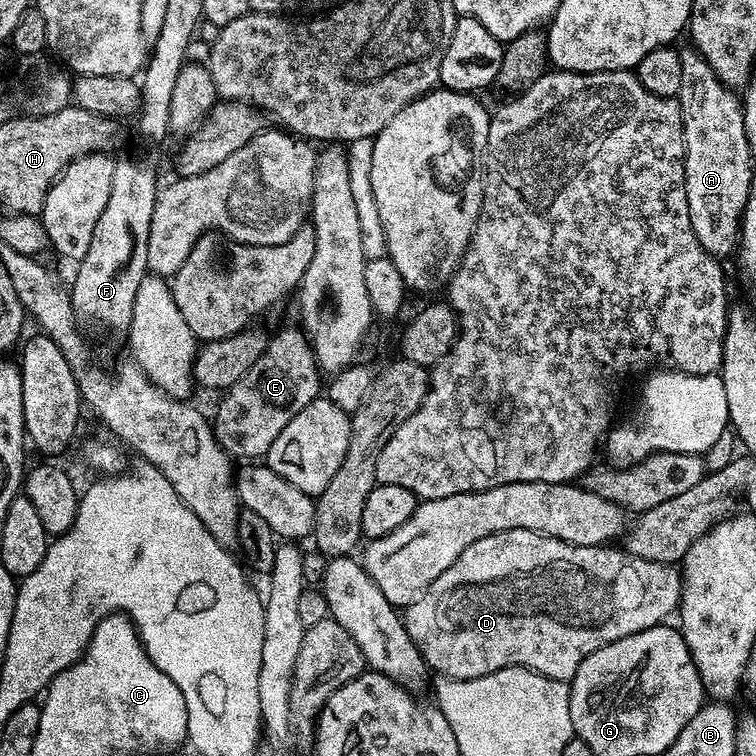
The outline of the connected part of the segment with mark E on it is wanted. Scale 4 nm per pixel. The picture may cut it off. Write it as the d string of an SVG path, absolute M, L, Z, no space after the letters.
M299 327L284 328L277 336L273 335L269 339L266 350L234 386L223 393L220 405L216 408L216 418L214 417L214 429L216 440L221 444L229 456L240 462L252 462L255 456L267 457L270 446L274 446L274 438L286 430L286 422L294 418L310 402L314 402L322 392L322 373L320 365L316 363L316 356L312 352L312 343L304 335Z

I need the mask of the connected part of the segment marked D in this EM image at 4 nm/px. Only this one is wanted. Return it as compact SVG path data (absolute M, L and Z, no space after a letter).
M515 528L514 530L502 530L490 534L486 538L478 538L478 542L474 542L470 546L466 546L466 550L462 550L462 554L458 554L458 558L453 562L434 583L429 584L428 591L424 593L422 598L418 598L418 602L409 604L407 608L403 609L402 619L406 630L410 634L410 638L414 642L416 649L424 655L424 662L428 665L433 673L439 674L441 677L450 680L469 680L470 678L482 678L486 674L494 674L503 668L530 668L533 672L540 672L544 676L549 676L555 680L563 680L565 682L571 681L572 676L578 670L578 666L582 666L582 662L590 654L594 654L594 650L598 650L602 646L606 646L610 642L618 642L618 638L626 638L630 634L638 634L638 630L646 630L652 628L656 624L663 624L669 618L668 615L675 613L680 606L680 589L682 587L682 572L675 564L663 564L662 562L646 562L646 558L638 558L634 554L625 552L620 546L578 546L577 544L567 544L564 540L559 540L553 536L543 536L540 532L534 530L526 530L525 528Z

